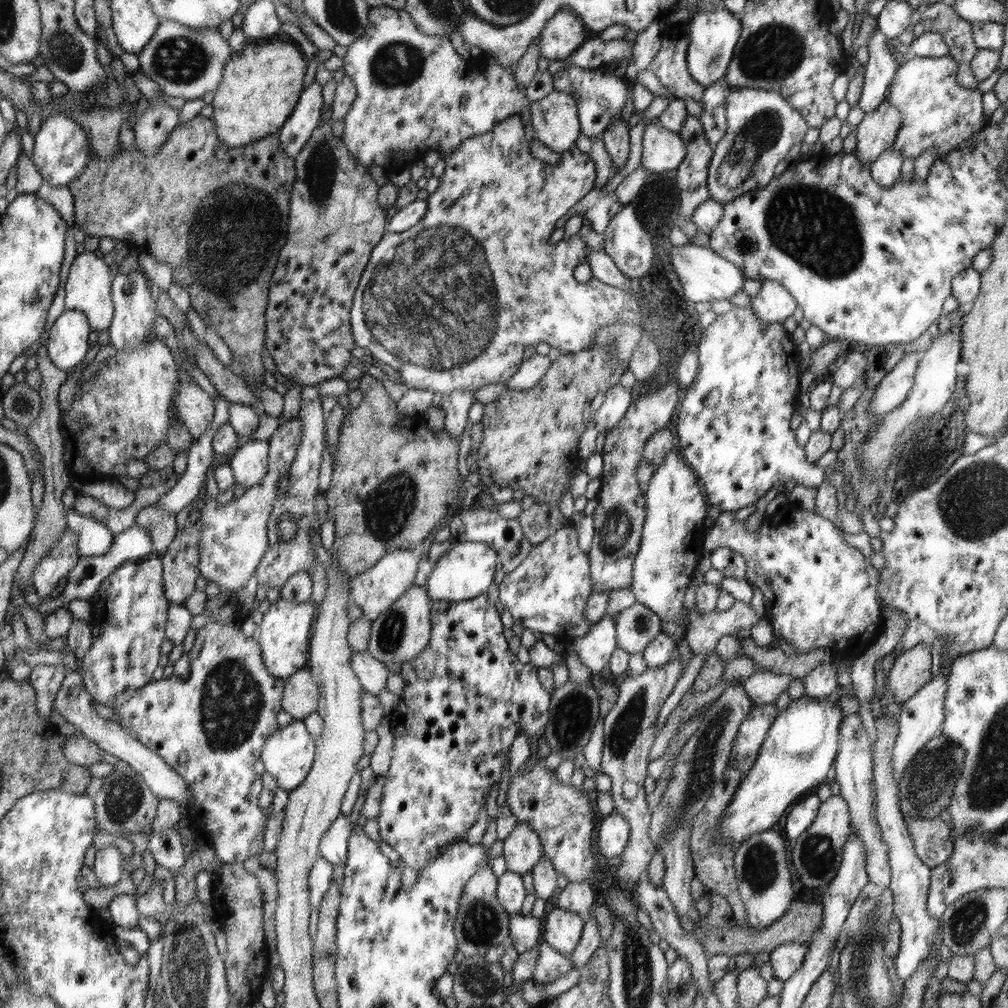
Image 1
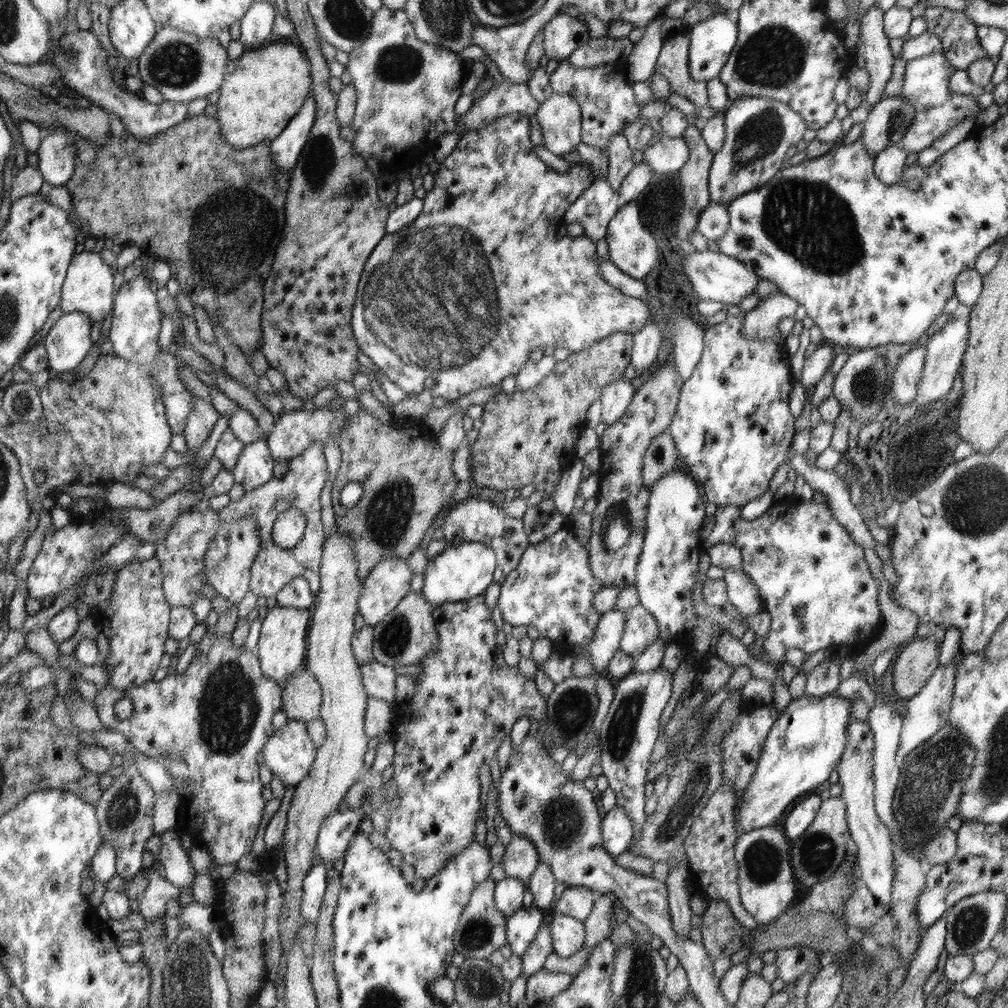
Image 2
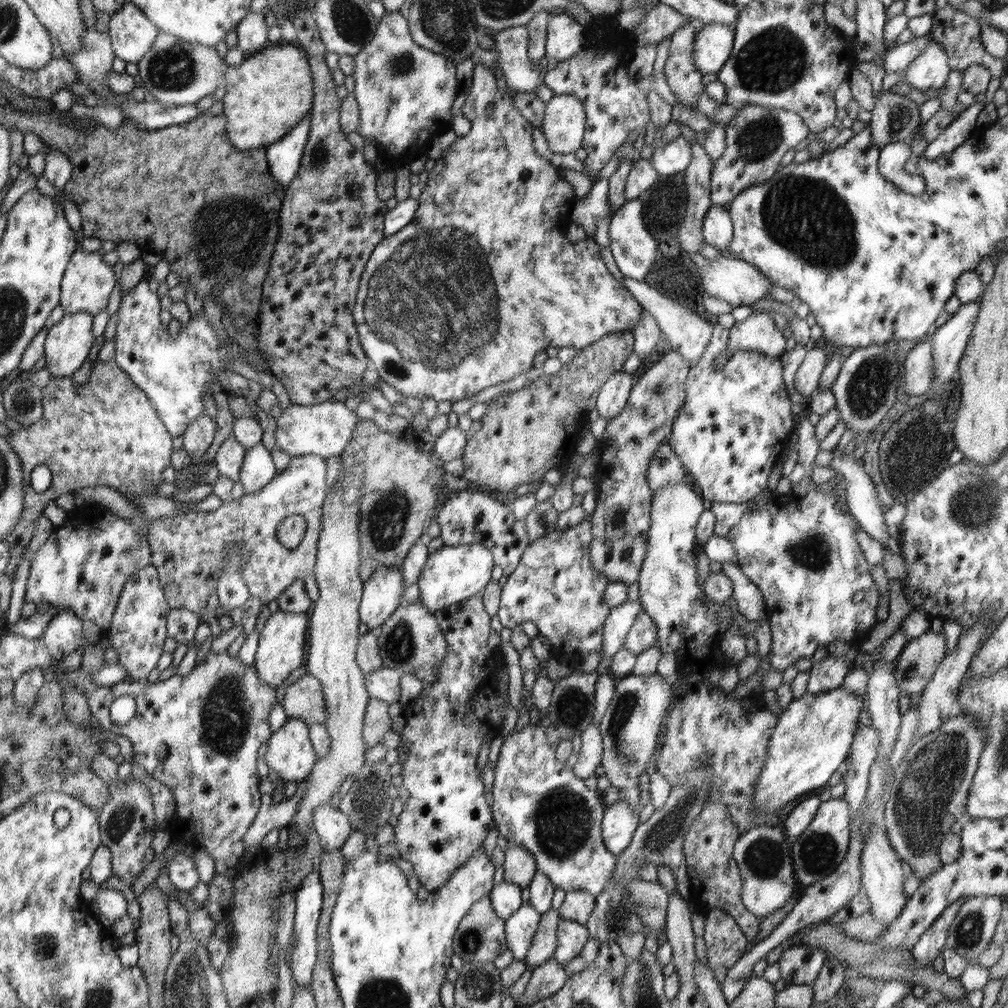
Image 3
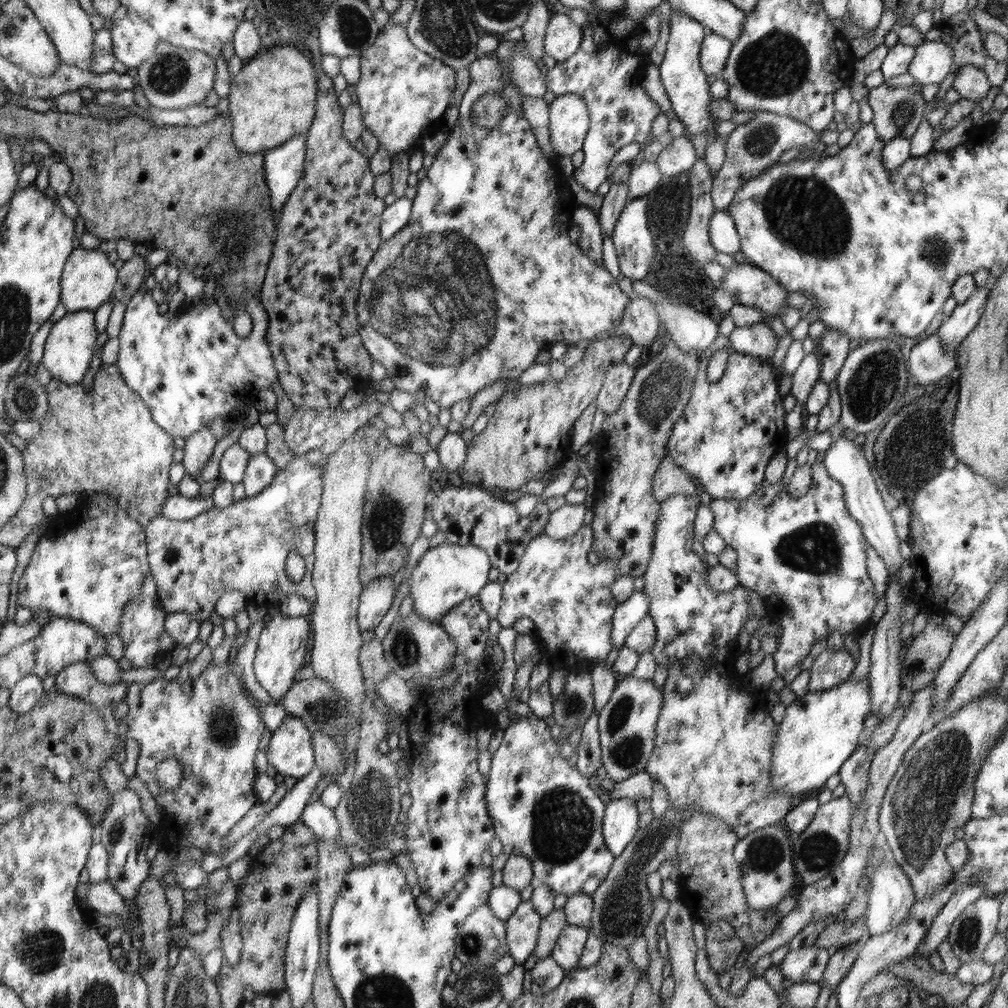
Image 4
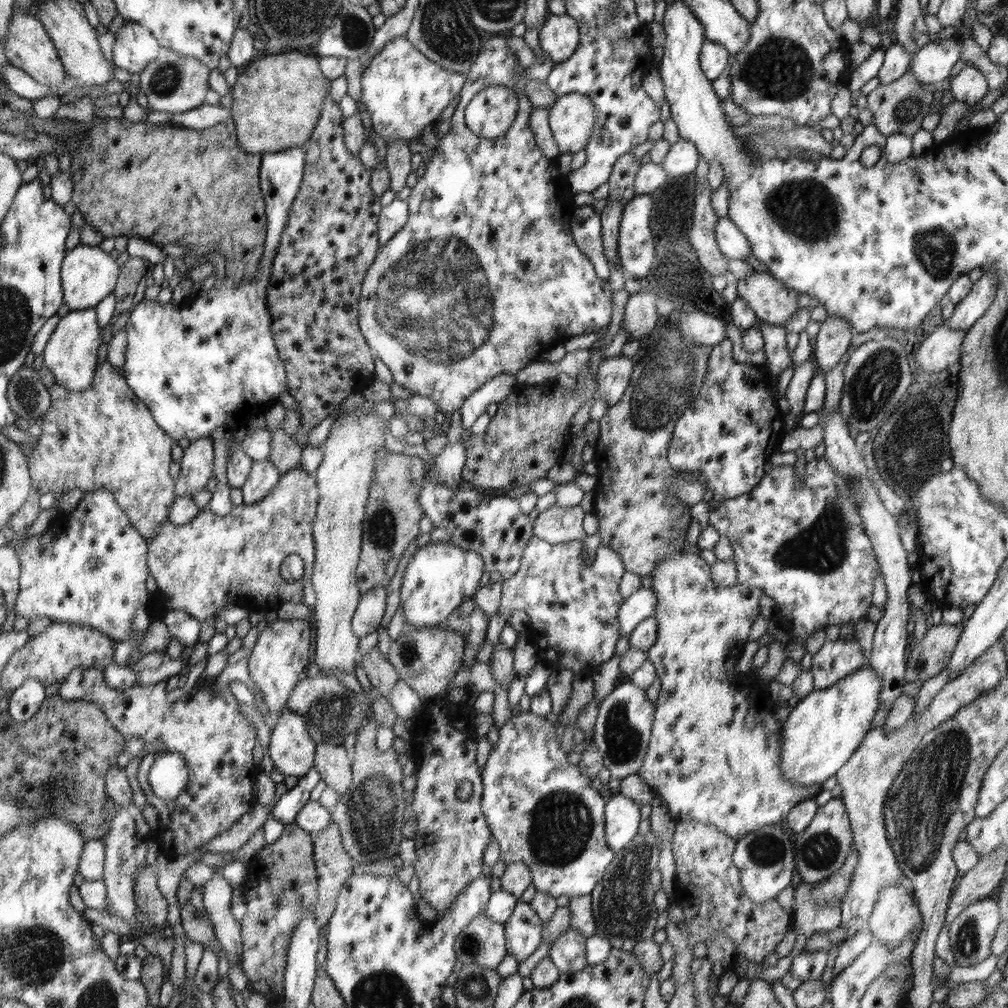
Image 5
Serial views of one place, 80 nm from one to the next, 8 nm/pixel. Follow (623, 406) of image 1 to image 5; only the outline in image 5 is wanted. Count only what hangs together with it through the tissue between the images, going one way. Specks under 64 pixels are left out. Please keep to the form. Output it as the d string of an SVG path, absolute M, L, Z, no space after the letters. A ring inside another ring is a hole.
M618 355L606 359L597 370L598 392L606 406L614 406L628 388L634 363L630 357Z

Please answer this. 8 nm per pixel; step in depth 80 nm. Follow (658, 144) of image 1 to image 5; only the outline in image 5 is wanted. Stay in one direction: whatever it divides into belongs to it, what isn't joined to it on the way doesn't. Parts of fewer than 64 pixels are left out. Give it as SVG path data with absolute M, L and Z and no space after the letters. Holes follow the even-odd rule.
M678 138L675 143L672 142L668 154L666 154L664 162L661 164L666 170L669 177L680 177L680 176L692 176L694 175L696 168L698 168L698 160L700 160L699 152L693 142Z

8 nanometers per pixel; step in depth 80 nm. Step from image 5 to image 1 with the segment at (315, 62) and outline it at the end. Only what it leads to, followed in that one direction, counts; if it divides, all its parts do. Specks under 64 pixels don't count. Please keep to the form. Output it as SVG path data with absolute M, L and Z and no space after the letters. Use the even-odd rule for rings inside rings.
M264 41L247 42L240 51L234 51L227 67L224 68L223 81L216 90L216 95L212 102L214 114L210 120L214 122L216 132L220 140L232 148L247 146L248 144L259 142L268 135L280 133L299 104L300 92L304 91L304 76L306 76L306 62L302 54L294 44L288 42Z

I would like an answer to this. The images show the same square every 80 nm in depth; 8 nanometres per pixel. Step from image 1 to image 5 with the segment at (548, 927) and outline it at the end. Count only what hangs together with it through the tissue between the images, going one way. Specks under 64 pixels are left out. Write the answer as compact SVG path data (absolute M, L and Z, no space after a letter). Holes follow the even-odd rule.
M572 928L550 944L548 958L561 973L580 972L589 964L585 955L586 937Z

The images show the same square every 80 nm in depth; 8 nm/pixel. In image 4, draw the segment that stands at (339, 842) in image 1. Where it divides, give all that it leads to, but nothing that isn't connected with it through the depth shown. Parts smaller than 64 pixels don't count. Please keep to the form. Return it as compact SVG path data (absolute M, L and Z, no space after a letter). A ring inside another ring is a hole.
M320 799L309 800L310 804L304 807L301 820L304 825L312 829L319 839L333 841L340 839L339 826L334 810L324 806Z

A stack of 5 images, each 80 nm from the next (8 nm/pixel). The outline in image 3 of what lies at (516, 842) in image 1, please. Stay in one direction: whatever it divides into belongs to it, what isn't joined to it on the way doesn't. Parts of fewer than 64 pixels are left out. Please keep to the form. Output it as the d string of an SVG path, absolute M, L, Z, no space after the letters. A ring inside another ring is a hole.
M510 846L505 849L503 880L524 889L537 872L534 857L521 846Z

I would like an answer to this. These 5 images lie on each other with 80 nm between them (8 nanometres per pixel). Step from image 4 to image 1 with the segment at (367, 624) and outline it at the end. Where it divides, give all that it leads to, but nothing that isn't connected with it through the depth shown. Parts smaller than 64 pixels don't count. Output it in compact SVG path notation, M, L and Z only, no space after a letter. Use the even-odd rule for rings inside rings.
M416 550L391 551L379 563L376 563L375 567L350 578L350 594L352 594L353 603L362 608L363 616L371 622L379 618L383 612L388 611L414 586L414 574L416 574L414 570L418 566L420 556L416 556L412 552L416 552Z

